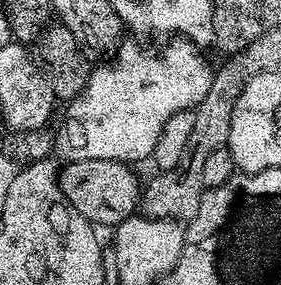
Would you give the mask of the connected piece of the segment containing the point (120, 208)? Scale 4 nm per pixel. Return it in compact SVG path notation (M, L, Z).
M93 158L64 163L59 170L61 194L65 194L65 198L73 206L73 210L77 210L77 214L81 214L96 226L114 226L125 222L125 218L136 215L137 205L141 200L141 180L123 164L126 163L115 158Z

